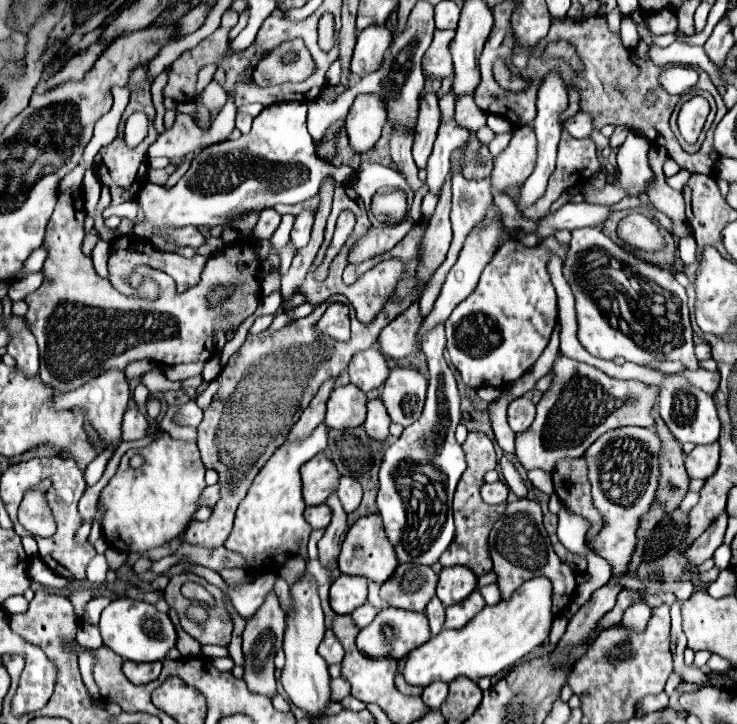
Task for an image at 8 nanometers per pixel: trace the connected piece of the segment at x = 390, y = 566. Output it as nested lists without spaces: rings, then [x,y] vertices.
[[[374,513],[374,515],[360,517],[348,529],[346,539],[342,543],[342,553],[338,557],[338,565],[340,565],[340,571],[346,575],[362,575],[362,577],[376,581],[376,583],[384,583],[392,577],[394,569],[398,567],[398,561],[396,561],[396,553],[392,549],[392,543],[388,541],[388,537],[384,533],[380,515]]]

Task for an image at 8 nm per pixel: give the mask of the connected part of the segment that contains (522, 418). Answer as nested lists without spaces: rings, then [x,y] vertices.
[[[528,397],[514,399],[508,407],[508,423],[510,423],[512,431],[514,433],[526,431],[534,421],[534,413],[536,413],[536,407]]]

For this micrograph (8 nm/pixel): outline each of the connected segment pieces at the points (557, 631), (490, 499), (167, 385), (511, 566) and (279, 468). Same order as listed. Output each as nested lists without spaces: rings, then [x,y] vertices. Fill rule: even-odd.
[[[558,615],[556,619],[554,619],[554,625],[552,625],[552,631],[550,631],[550,643],[558,643],[560,641],[560,637],[564,635],[564,631],[566,631],[566,625],[568,625],[568,619],[566,617],[562,617],[562,615]]]
[[[496,481],[496,483],[484,483],[482,485],[482,499],[490,505],[498,505],[498,503],[506,503],[506,497],[508,497],[508,485],[502,483],[502,481]]]
[[[154,365],[148,373],[142,375],[142,383],[150,389],[150,393],[160,393],[166,389],[180,389],[182,387],[182,381],[168,381],[164,377],[164,369],[158,365]]]
[[[516,499],[514,503],[508,503],[506,513],[494,523],[490,531],[490,555],[494,561],[494,573],[498,577],[498,587],[502,593],[502,599],[508,599],[524,581],[542,575],[548,577],[554,585],[554,613],[558,615],[574,597],[576,591],[576,573],[572,567],[562,563],[558,555],[554,553],[548,533],[542,525],[542,509],[538,501],[532,499]],[[524,567],[536,567],[536,569],[524,569]]]
[[[320,423],[308,437],[298,441],[288,441],[280,445],[274,455],[266,461],[266,465],[256,475],[248,495],[242,499],[234,529],[230,537],[224,541],[224,547],[236,553],[242,553],[246,561],[250,563],[250,569],[260,571],[278,571],[284,561],[292,553],[300,553],[304,559],[306,555],[306,543],[312,527],[304,519],[306,503],[302,499],[302,483],[300,483],[300,467],[310,461],[316,453],[322,453],[328,445],[328,427]]]

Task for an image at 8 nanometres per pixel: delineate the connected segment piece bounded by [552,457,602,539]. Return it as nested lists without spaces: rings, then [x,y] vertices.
[[[582,457],[558,461],[552,479],[554,479],[554,491],[562,499],[562,503],[592,523],[588,539],[594,537],[602,527],[602,519],[596,507],[592,505],[590,485],[586,477],[586,461]]]

